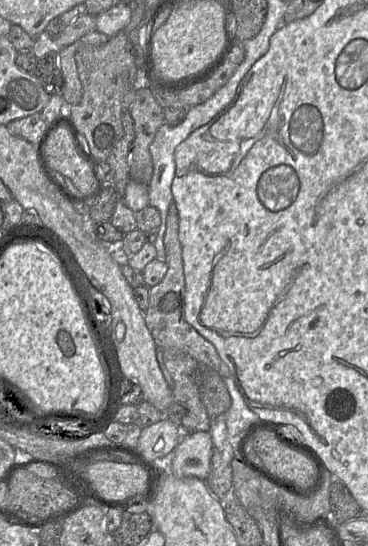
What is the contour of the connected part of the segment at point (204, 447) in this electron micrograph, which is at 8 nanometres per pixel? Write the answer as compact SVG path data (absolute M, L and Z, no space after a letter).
M209 431L184 433L171 457L166 460L165 466L178 477L205 480L210 472L213 452Z

